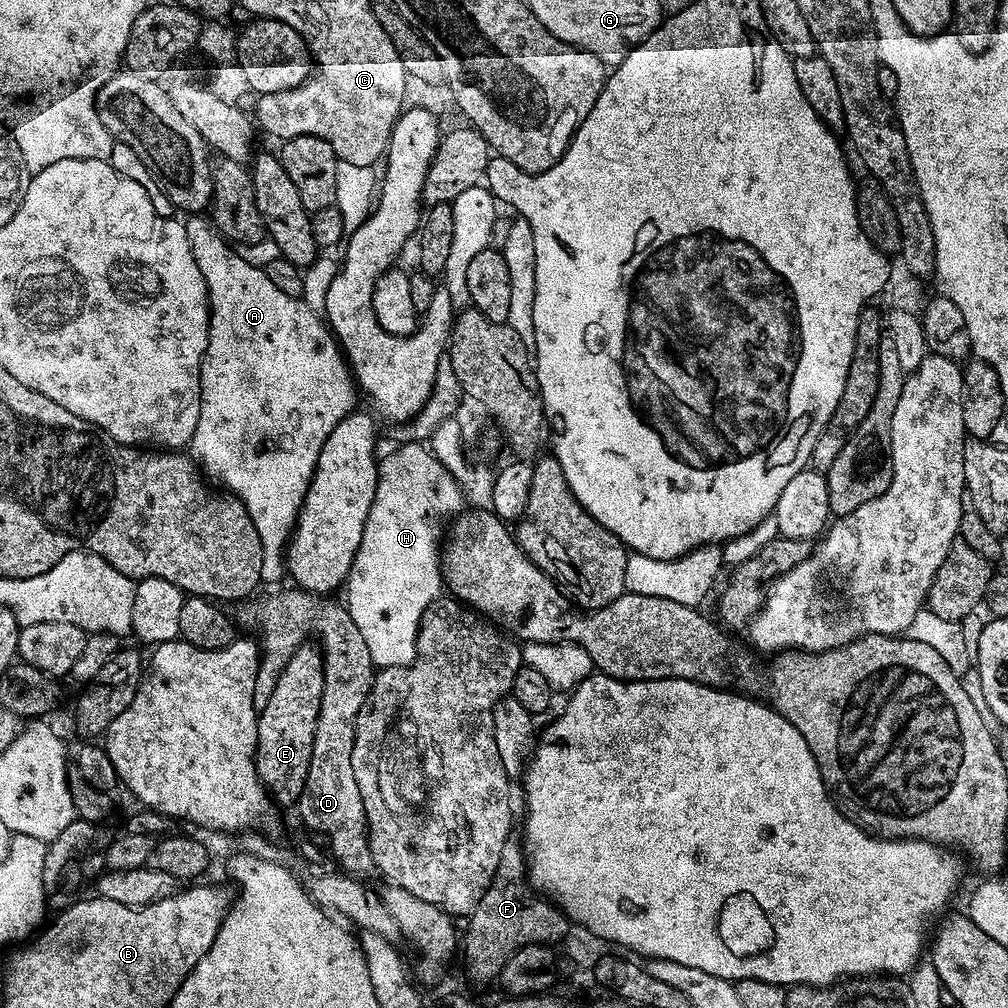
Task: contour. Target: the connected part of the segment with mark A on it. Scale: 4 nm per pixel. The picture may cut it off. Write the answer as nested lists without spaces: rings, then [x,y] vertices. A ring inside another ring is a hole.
[[[189,215],[186,220],[186,227],[192,253],[198,262],[198,270],[202,270],[202,278],[208,287],[208,306],[211,309],[208,313],[208,346],[204,351],[204,360],[200,363],[200,413],[198,414],[196,433],[192,436],[190,452],[199,461],[202,468],[202,463],[204,463],[205,469],[203,468],[203,471],[205,473],[208,471],[210,475],[217,476],[229,488],[225,489],[235,499],[243,503],[244,509],[250,514],[250,518],[262,538],[264,559],[272,562],[272,560],[278,559],[279,556],[281,559],[285,555],[292,530],[296,526],[296,518],[299,516],[300,508],[304,504],[304,495],[308,493],[308,483],[311,482],[312,476],[316,473],[318,454],[322,450],[326,438],[330,438],[334,426],[338,426],[338,422],[345,420],[353,409],[357,407],[357,393],[352,391],[352,376],[343,351],[337,350],[335,347],[333,347],[334,349],[316,348],[313,352],[308,349],[312,344],[312,335],[326,328],[323,319],[320,319],[321,321],[312,320],[315,316],[318,316],[317,309],[309,306],[303,298],[284,296],[282,290],[278,290],[278,286],[274,286],[274,282],[268,280],[263,267],[257,266],[255,268],[255,263],[240,264],[240,268],[232,268],[232,272],[224,272],[224,268],[220,268],[220,264],[224,264],[224,256],[220,256],[220,252],[224,252],[224,243],[226,241],[203,215]],[[220,284],[232,284],[232,288],[224,288],[224,292],[216,292],[216,288],[220,288]]]

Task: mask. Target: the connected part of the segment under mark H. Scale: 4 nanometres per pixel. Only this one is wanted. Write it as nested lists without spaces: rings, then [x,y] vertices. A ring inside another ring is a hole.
[[[396,446],[393,452],[385,460],[381,459],[378,464],[378,475],[376,478],[376,493],[374,502],[370,506],[370,514],[364,523],[362,534],[358,537],[358,543],[355,547],[356,557],[352,563],[352,569],[346,581],[348,588],[348,600],[346,607],[350,618],[354,618],[354,623],[358,625],[358,631],[362,633],[362,638],[366,638],[366,647],[370,649],[370,658],[377,669],[381,668],[405,668],[407,664],[412,664],[416,657],[416,635],[420,629],[420,619],[424,611],[432,605],[432,601],[437,599],[442,592],[442,573],[440,570],[440,554],[442,551],[442,532],[440,536],[440,519],[443,516],[452,518],[465,507],[465,493],[462,491],[458,481],[451,476],[450,470],[439,461],[438,457],[424,446]]]

